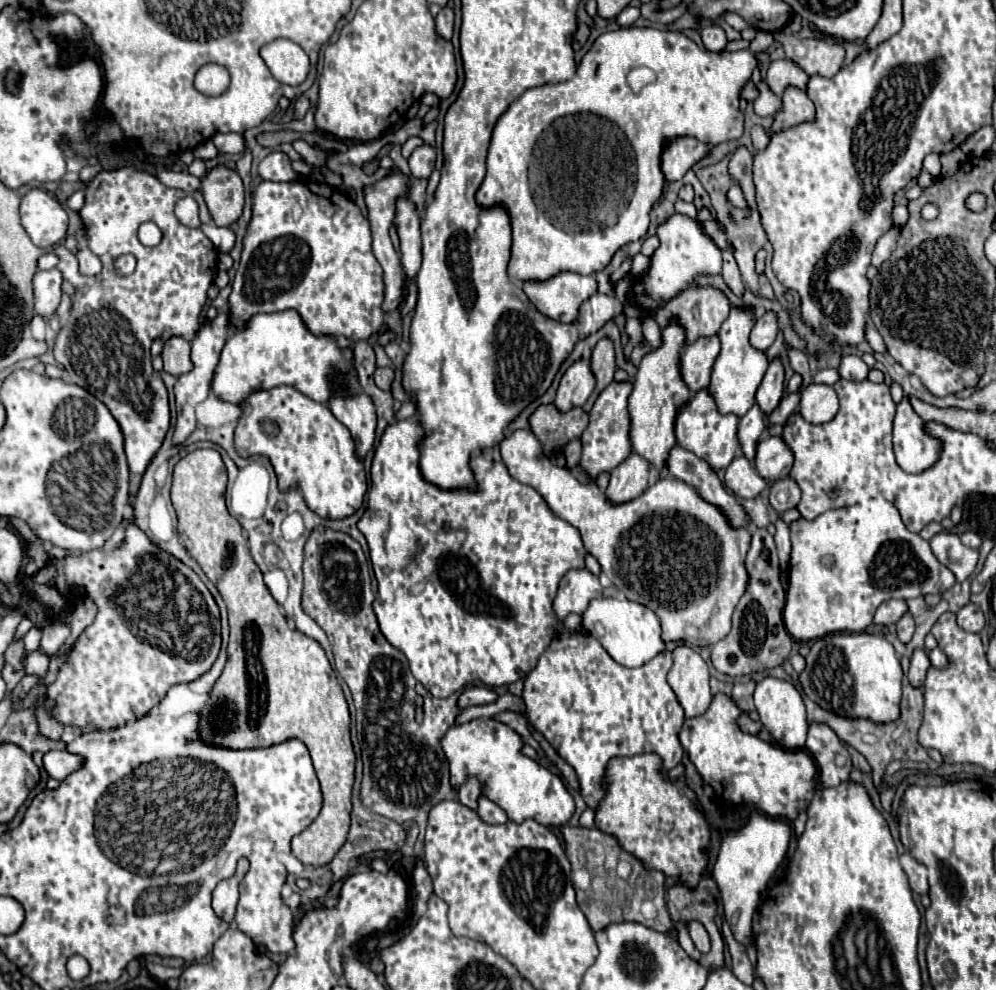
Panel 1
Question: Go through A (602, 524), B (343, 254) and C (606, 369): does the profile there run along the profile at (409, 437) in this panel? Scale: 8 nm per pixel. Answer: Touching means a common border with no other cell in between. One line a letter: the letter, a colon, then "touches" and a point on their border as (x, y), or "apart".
A: touches (546, 503)
B: apart
C: apart

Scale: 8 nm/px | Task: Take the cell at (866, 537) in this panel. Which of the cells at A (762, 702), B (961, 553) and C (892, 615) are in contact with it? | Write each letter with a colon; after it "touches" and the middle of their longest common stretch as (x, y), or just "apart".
A: apart
B: touches (940, 562)
C: touches (885, 601)

